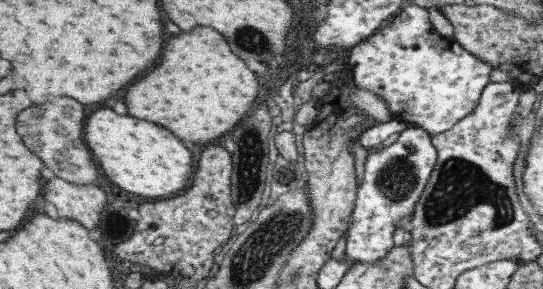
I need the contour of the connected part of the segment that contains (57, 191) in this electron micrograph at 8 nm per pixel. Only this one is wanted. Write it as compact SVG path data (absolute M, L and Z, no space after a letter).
M59 177L46 181L44 199L52 203L60 218L78 221L88 230L99 230L100 214L106 205L106 193L96 184L75 184Z

